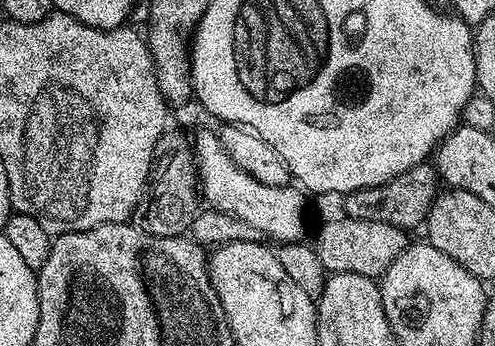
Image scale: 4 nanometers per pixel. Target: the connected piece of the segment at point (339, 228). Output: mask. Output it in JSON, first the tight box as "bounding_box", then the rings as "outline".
{"bounding_box":[313,215,408,278],"outline":[[[340,215],[340,220],[327,220],[313,239],[313,247],[327,274],[361,274],[372,278],[382,277],[392,262],[405,251],[408,233],[397,226],[383,222],[365,222]]]}

